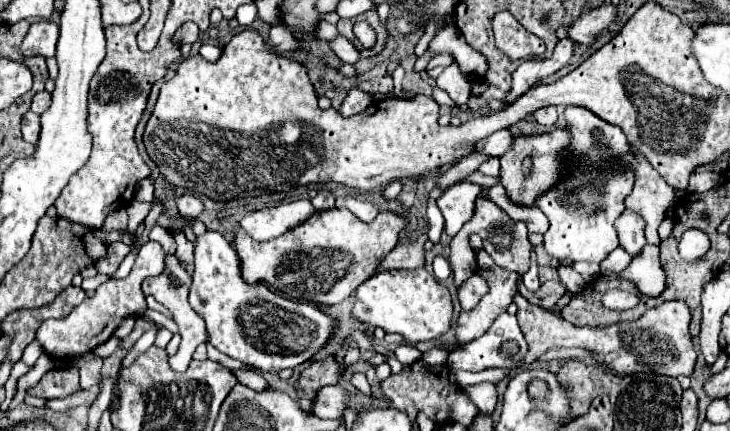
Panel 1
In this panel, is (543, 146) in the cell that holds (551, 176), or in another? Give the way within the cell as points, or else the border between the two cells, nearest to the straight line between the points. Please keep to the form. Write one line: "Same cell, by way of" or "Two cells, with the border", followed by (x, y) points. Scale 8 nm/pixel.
Same cell, by way of (550, 159)

